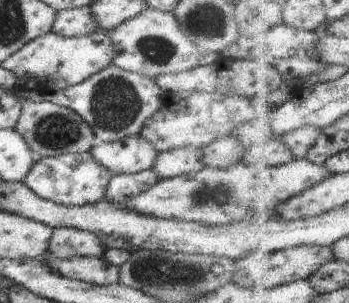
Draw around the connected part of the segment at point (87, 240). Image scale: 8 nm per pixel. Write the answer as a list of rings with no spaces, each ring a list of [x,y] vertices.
[[[56,227],[49,239],[49,254],[67,259],[70,257],[104,257],[106,248],[92,233],[72,227]]]

